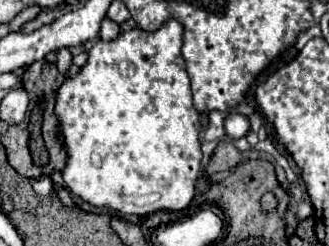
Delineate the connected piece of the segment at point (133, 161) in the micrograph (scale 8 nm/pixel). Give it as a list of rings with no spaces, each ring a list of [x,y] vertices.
[[[167,19],[165,25],[161,25],[161,29],[157,31],[143,31],[139,27],[133,27],[129,31],[119,33],[117,39],[113,41],[97,41],[91,51],[89,51],[89,59],[87,63],[79,69],[79,73],[75,77],[65,79],[65,83],[61,85],[61,89],[57,89],[57,121],[61,121],[61,141],[65,141],[65,149],[69,153],[65,169],[61,171],[65,187],[75,193],[77,197],[81,197],[83,201],[87,201],[93,207],[103,207],[103,209],[111,209],[117,213],[125,213],[125,215],[151,215],[155,211],[181,211],[185,209],[193,195],[195,195],[195,181],[201,173],[201,141],[199,141],[199,111],[193,107],[193,97],[191,97],[191,87],[189,87],[189,77],[185,71],[185,61],[181,57],[181,43],[183,43],[183,25],[177,19]]]

